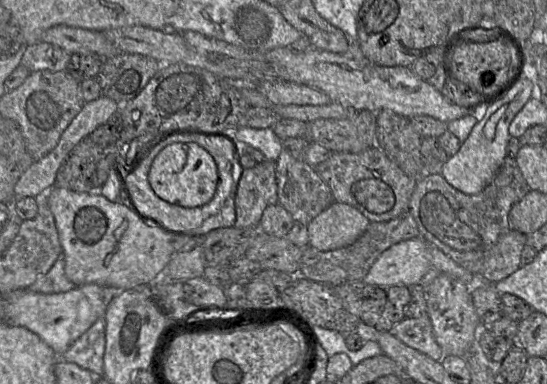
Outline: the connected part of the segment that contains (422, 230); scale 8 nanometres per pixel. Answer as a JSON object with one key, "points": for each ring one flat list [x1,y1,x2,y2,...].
{"points":[[506,156,494,178,477,194,467,194,455,189,440,173,422,175,417,179,409,209,418,225,419,237,429,245,435,245,456,263,477,276,482,268,487,252,500,236,512,229,509,223,509,213,512,206,530,190,515,158]]}

